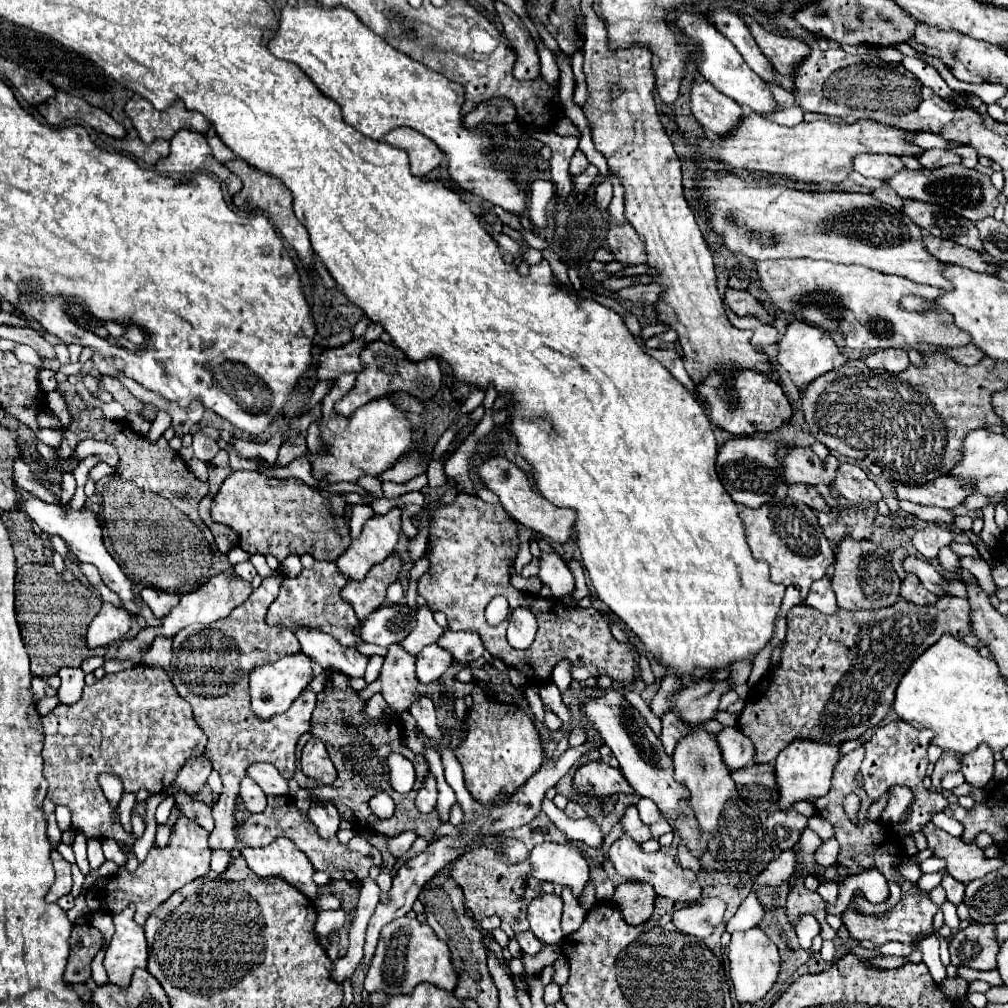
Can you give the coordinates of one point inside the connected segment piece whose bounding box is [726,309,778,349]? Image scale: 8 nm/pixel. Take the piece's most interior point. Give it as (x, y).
(764, 334)

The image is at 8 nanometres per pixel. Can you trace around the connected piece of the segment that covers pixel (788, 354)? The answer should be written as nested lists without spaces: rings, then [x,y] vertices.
[[[804,321],[790,323],[778,345],[780,345],[780,353],[776,359],[790,373],[790,379],[794,381],[794,385],[798,389],[806,387],[806,383],[812,383],[816,377],[824,375],[826,371],[832,371],[834,369],[834,357],[840,353],[838,345],[834,343],[834,339],[826,331],[812,327]]]

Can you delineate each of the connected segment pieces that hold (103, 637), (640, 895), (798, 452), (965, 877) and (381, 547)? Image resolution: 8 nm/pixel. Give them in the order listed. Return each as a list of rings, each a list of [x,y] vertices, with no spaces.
[[[102,603],[100,613],[88,627],[88,649],[106,647],[118,639],[122,639],[132,625],[132,617],[122,607],[114,607],[112,603]]]
[[[624,883],[616,887],[612,901],[620,907],[620,913],[628,925],[642,925],[652,917],[654,899],[654,891],[650,891],[644,883]]]
[[[796,447],[792,451],[778,451],[784,463],[784,481],[790,483],[808,483],[808,485],[830,485],[838,471],[838,459],[828,455],[824,461],[812,451],[804,447]]]
[[[928,823],[922,831],[928,839],[928,847],[936,853],[936,857],[946,859],[946,871],[962,883],[982,879],[986,873],[1004,865],[1000,857],[986,859],[984,851],[976,843],[964,843],[962,839],[938,829],[934,823]]]
[[[400,509],[388,515],[374,515],[362,527],[362,533],[336,559],[338,571],[352,581],[362,581],[372,565],[382,563],[396,547],[400,537]]]

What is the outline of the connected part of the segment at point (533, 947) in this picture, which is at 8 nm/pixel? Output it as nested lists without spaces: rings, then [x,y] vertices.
[[[528,931],[528,933],[522,933],[522,935],[516,935],[516,941],[520,943],[522,951],[524,951],[524,953],[530,953],[530,955],[540,953],[540,949],[542,949],[542,943],[540,943],[530,931]]]

